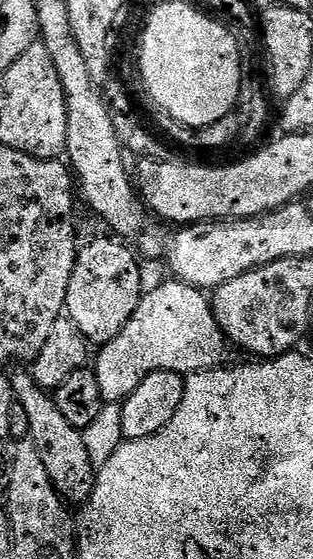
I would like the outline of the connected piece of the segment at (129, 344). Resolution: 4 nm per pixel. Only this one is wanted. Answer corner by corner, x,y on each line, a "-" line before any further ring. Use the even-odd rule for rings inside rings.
170,281
146,292
129,325
98,348
93,370
104,403
122,404
149,377
158,371
172,371
184,377
224,366
229,344
217,325
211,299
198,287

